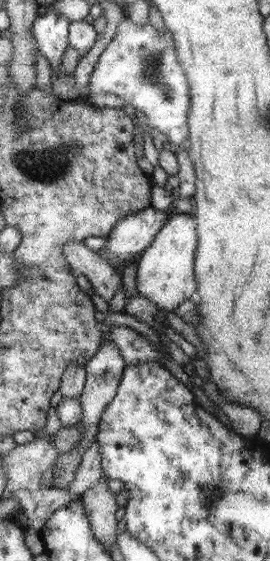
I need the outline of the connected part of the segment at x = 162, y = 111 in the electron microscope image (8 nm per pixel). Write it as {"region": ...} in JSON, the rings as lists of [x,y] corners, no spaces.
{"region":[[[123,17],[114,38],[99,56],[99,61],[91,73],[88,88],[90,95],[101,92],[118,95],[135,110],[142,112],[149,127],[165,135],[169,143],[189,148],[189,109],[191,109],[189,84],[184,69],[178,62],[172,33],[168,29],[162,32],[151,26],[150,22],[142,26]]]}

